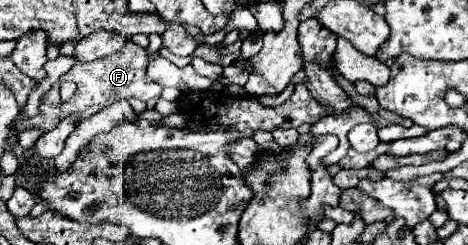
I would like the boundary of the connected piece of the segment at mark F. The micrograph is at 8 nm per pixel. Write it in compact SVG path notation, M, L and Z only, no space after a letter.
M126 39L124 47L116 53L108 55L108 57L102 57L102 59L96 59L96 61L90 61L90 63L76 63L62 77L62 81L76 81L76 85L78 85L76 93L68 101L62 101L60 99L60 81L54 83L50 93L46 93L44 99L42 99L40 115L34 117L34 119L24 119L16 127L20 131L26 131L30 127L42 127L45 132L48 132L68 115L76 115L76 119L82 121L82 119L98 113L102 107L106 107L106 105L110 105L118 99L136 97L136 99L142 99L142 101L150 101L152 97L162 93L162 87L154 79L148 79L146 67L148 67L146 51L142 47L138 47L136 43L132 43L132 39Z

